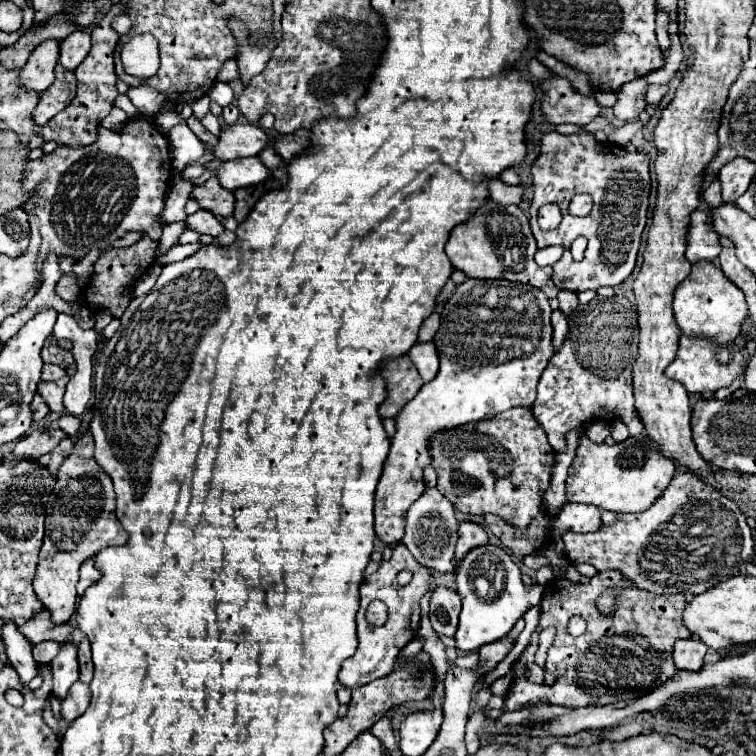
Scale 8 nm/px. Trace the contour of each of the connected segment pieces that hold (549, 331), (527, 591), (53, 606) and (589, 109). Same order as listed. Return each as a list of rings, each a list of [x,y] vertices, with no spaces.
[[[465,280],[461,286],[455,288],[451,300],[447,300],[443,312],[441,312],[441,328],[437,330],[437,336],[435,336],[435,346],[439,350],[439,360],[441,360],[441,368],[439,368],[439,374],[435,376],[435,380],[423,384],[423,388],[417,392],[417,396],[397,414],[397,432],[395,436],[391,438],[391,450],[389,450],[389,460],[385,462],[383,466],[383,474],[379,478],[379,484],[377,484],[377,494],[375,494],[375,534],[379,538],[381,544],[387,544],[387,546],[393,546],[401,540],[403,536],[403,530],[405,530],[405,520],[403,520],[403,514],[405,510],[425,492],[425,482],[423,482],[423,468],[427,464],[431,464],[431,456],[429,456],[429,448],[427,448],[427,440],[429,436],[433,436],[435,432],[439,430],[447,430],[447,428],[455,428],[455,426],[461,426],[461,424],[467,424],[467,422],[479,422],[479,420],[489,420],[493,416],[497,416],[499,412],[505,412],[513,406],[533,406],[535,402],[535,390],[537,390],[537,382],[541,378],[541,372],[545,370],[549,358],[555,354],[555,348],[553,348],[553,326],[551,326],[551,306],[547,304],[547,296],[539,290],[539,288],[531,288],[527,284],[517,284],[517,282],[507,282],[507,280]]]
[[[481,546],[471,550],[455,572],[457,592],[463,602],[455,642],[459,650],[477,650],[511,632],[515,622],[533,606],[539,606],[543,586],[525,586],[521,572],[511,556],[499,546]]]
[[[83,434],[73,452],[63,460],[57,474],[57,484],[45,506],[45,538],[39,552],[39,566],[33,578],[33,590],[41,604],[49,610],[55,624],[65,624],[75,612],[79,566],[99,554],[107,546],[117,546],[127,540],[115,516],[115,492],[111,478],[97,466],[93,458],[93,438]]]
[[[553,76],[551,80],[543,80],[541,90],[545,92],[543,116],[547,122],[555,126],[557,124],[585,126],[601,112],[601,106],[597,104],[595,96],[579,94],[567,78]]]

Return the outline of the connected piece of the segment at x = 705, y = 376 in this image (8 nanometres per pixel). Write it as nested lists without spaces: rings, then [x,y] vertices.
[[[683,334],[679,338],[679,352],[677,352],[675,360],[667,366],[665,376],[681,382],[685,386],[685,390],[691,394],[715,392],[723,386],[729,386],[745,370],[745,364],[747,364],[747,358],[737,346],[729,346],[729,348],[713,346],[713,344],[705,346],[705,338],[689,338]]]

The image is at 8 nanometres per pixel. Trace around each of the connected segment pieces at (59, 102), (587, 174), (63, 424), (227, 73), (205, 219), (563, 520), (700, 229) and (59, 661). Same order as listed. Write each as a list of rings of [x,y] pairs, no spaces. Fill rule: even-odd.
[[[59,64],[55,66],[55,82],[39,96],[39,104],[33,112],[33,122],[45,126],[55,114],[59,114],[65,106],[75,98],[75,74],[67,72]]]
[[[579,130],[571,136],[559,132],[549,132],[541,140],[541,152],[533,162],[533,202],[529,208],[531,230],[537,240],[537,248],[547,248],[551,244],[561,244],[565,254],[553,264],[551,280],[559,290],[583,292],[597,290],[601,286],[621,284],[635,268],[635,258],[641,242],[641,232],[645,228],[645,216],[649,206],[649,158],[645,152],[625,152],[623,148],[611,148],[609,144],[597,142],[591,132]],[[575,194],[591,194],[593,210],[585,218],[571,216],[567,212],[569,202]],[[543,204],[557,204],[561,208],[563,220],[551,230],[543,232],[537,224],[537,212]],[[577,236],[585,236],[589,246],[585,258],[575,262],[569,246]]]
[[[63,414],[63,416],[59,418],[59,428],[61,428],[63,432],[71,434],[71,436],[75,436],[75,434],[79,432],[79,426],[81,426],[81,420],[79,420],[79,418],[73,418],[73,416],[69,416],[69,414]]]
[[[231,58],[229,62],[225,62],[225,66],[219,70],[217,74],[217,81],[230,82],[239,77],[239,70],[237,70],[237,64],[235,60]]]
[[[199,210],[199,212],[191,214],[191,216],[187,216],[185,226],[189,230],[195,230],[199,234],[209,234],[209,236],[219,236],[225,230],[223,224],[213,214],[209,214],[205,210]]]
[[[567,502],[563,510],[553,520],[555,536],[563,536],[565,532],[593,532],[601,526],[601,512],[589,504],[571,504]]]
[[[695,210],[691,214],[691,228],[689,228],[687,242],[689,242],[687,260],[691,264],[701,262],[701,260],[713,262],[719,256],[721,252],[719,234],[713,230],[713,220],[711,220],[709,210]]]
[[[67,642],[61,646],[59,654],[53,658],[51,674],[53,674],[53,694],[61,700],[67,696],[67,690],[73,682],[79,680],[79,664],[77,664],[77,646]]]

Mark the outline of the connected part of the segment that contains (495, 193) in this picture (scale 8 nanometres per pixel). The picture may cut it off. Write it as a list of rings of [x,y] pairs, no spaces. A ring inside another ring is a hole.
[[[491,180],[489,182],[489,190],[491,190],[491,200],[497,204],[519,204],[521,196],[523,196],[523,188],[521,186],[507,186],[501,180]]]

